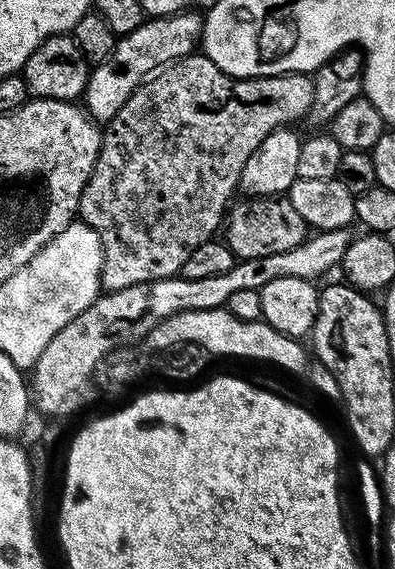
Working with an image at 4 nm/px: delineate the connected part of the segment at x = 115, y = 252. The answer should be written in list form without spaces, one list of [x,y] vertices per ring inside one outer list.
[[[204,55],[187,57],[183,61],[168,66],[164,71],[158,72],[152,79],[146,80],[141,88],[135,91],[135,95],[131,95],[127,107],[123,107],[123,111],[119,111],[119,115],[115,115],[115,119],[108,122],[101,142],[101,158],[97,160],[97,166],[83,191],[81,200],[80,220],[91,226],[103,243],[105,266],[101,276],[102,290],[118,293],[136,285],[146,285],[152,281],[166,281],[180,275],[187,259],[191,259],[191,255],[195,255],[195,251],[199,251],[199,247],[214,240],[220,234],[217,233],[220,229],[222,232],[227,210],[234,200],[234,198],[232,199],[233,192],[235,194],[238,192],[243,167],[247,167],[247,159],[251,159],[251,155],[255,155],[255,151],[259,151],[261,144],[278,129],[297,123],[293,121],[301,121],[304,117],[308,118],[313,112],[314,103],[315,87],[312,76],[304,73],[288,73],[282,77],[242,79],[227,75],[212,59]]]

